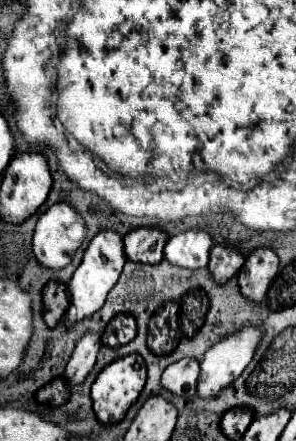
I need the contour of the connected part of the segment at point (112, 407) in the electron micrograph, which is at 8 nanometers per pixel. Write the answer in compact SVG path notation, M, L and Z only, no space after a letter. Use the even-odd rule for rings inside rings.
M137 354L115 360L105 370L101 370L101 374L97 376L97 380L93 382L93 388L91 388L93 412L95 412L97 420L101 420L101 424L121 422L125 418L127 410L131 408L131 404L139 398L139 394L145 386L145 378L147 378L145 376L145 362L143 362L143 358L137 358Z

